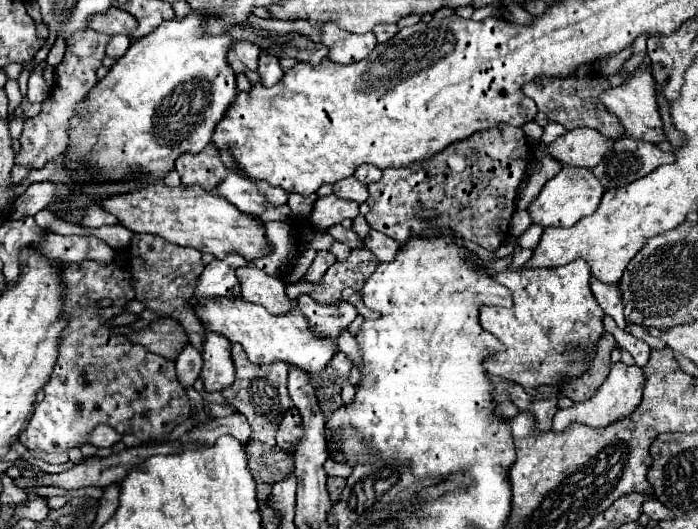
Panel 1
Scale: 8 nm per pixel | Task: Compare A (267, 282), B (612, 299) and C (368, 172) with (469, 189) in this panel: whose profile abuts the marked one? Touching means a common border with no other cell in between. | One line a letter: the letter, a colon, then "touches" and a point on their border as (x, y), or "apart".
A: apart
B: apart
C: touches (377, 180)

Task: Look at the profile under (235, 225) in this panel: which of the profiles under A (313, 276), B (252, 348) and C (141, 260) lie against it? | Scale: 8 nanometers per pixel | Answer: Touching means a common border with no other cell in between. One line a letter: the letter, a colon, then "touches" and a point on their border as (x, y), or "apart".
A: apart
B: apart
C: touches (169, 242)

